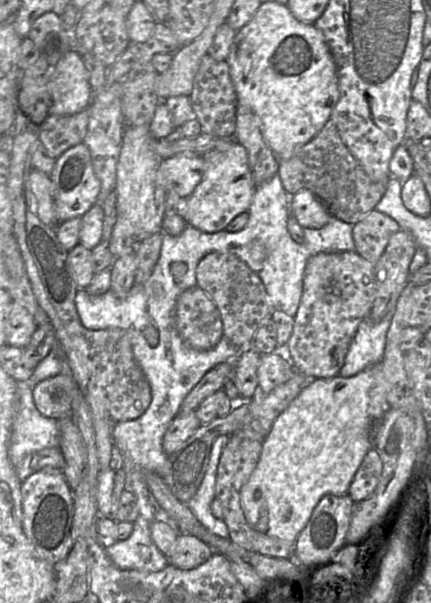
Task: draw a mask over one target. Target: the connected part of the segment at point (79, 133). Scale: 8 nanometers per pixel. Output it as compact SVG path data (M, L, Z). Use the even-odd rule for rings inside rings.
M88 108L72 115L49 114L40 127L39 140L50 156L57 159L67 149L84 141L88 121Z

